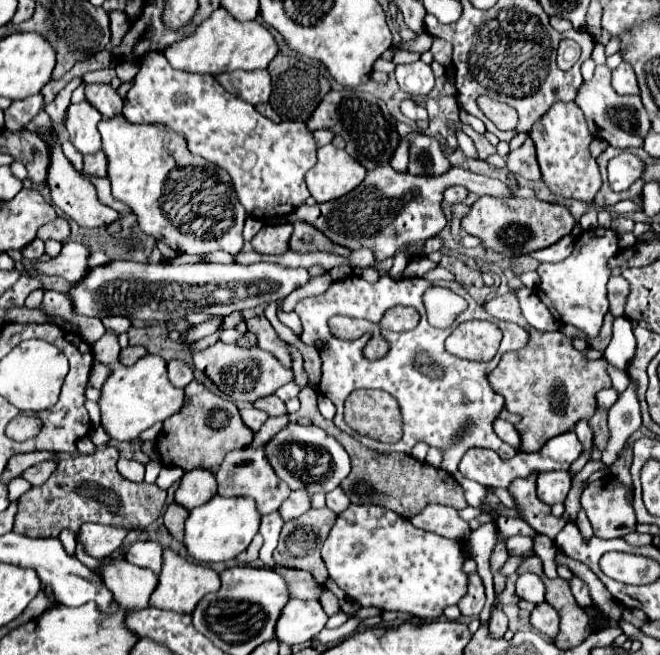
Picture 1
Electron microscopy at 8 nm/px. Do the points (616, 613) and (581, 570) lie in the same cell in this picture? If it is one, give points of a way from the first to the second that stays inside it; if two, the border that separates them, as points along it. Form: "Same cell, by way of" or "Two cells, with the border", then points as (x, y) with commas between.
Same cell, by way of (597, 593)

